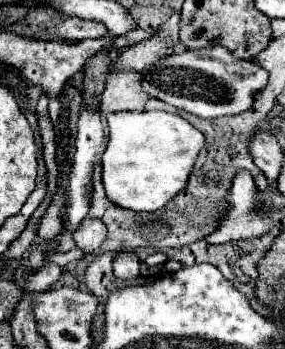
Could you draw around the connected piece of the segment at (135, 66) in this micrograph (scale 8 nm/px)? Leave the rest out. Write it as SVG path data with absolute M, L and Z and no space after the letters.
M149 37L137 45L121 49L119 65L125 67L127 71L143 71L147 65L151 65L159 57L165 57L171 53L175 53L175 49L171 45L167 45L165 41L161 41L157 37Z

